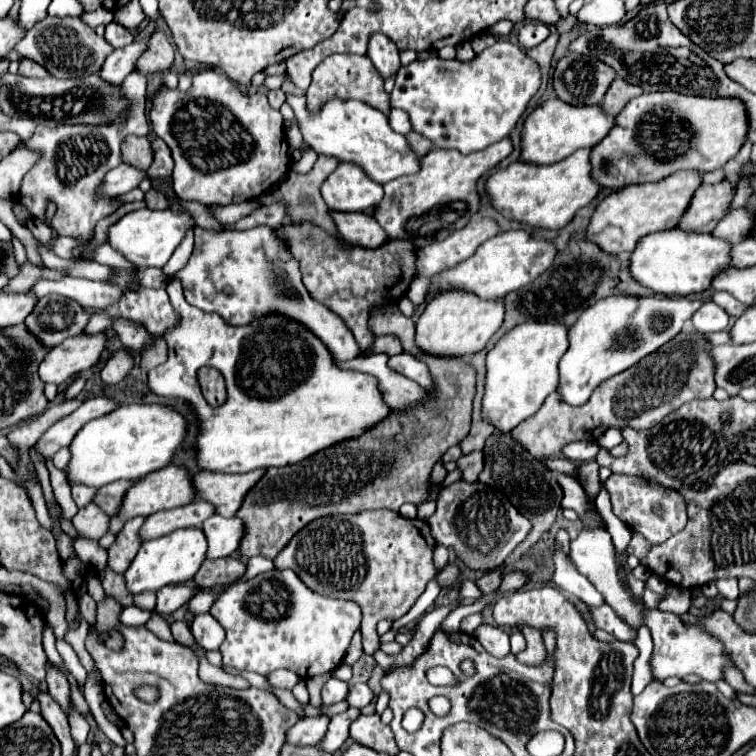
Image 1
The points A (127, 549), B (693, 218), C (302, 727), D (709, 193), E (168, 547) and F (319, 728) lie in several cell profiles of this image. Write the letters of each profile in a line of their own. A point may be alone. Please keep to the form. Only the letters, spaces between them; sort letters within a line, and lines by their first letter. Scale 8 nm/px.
A
B D
C F
E

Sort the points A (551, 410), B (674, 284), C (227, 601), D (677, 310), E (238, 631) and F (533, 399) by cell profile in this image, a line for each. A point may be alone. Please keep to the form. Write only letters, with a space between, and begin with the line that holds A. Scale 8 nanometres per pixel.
A
B
C E
D
F

